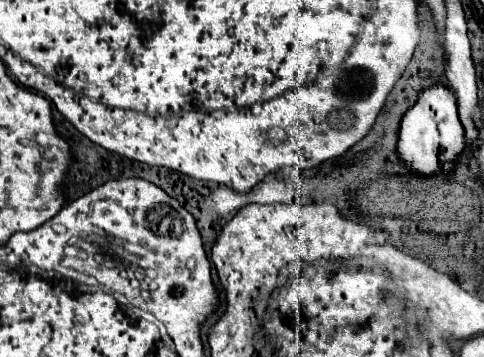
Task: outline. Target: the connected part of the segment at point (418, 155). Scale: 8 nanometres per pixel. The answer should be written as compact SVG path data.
M430 84L424 92L420 92L418 102L402 118L398 154L412 172L420 176L432 176L436 172L448 172L462 150L464 150L464 128L458 118L456 96L450 86Z

